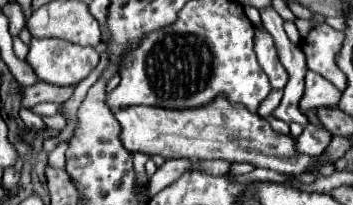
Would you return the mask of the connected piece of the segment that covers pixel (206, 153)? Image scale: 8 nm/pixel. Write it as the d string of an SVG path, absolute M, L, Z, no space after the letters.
M215 97L211 105L199 109L151 109L145 105L131 105L131 109L117 109L115 117L121 125L121 141L131 153L143 151L147 155L187 157L187 159L227 159L231 163L251 163L255 167L273 169L285 175L305 173L313 159L295 151L291 135L277 135L271 131L265 117L231 105L227 97Z

